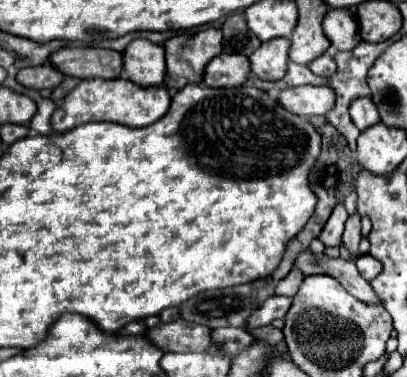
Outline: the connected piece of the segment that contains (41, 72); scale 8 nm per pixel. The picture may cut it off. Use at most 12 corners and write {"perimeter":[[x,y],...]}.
{"perimeter":[[48,64],[22,68],[16,80],[26,88],[58,86],[62,74]]}

